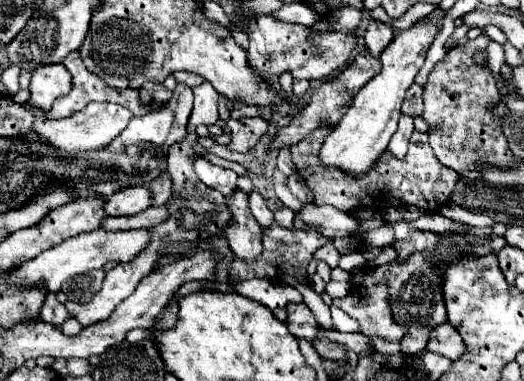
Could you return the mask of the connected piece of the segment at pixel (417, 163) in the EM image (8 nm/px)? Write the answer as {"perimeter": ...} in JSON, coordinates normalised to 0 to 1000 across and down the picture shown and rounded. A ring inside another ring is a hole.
{"perimeter":[[[611,331],[607,341],[592,346],[580,367],[573,367],[553,388],[573,467],[599,504],[599,535],[611,541],[630,535],[653,556],[676,556],[683,546],[710,546],[718,556],[729,556],[744,541],[798,541],[809,556],[828,556],[847,530],[859,525],[870,483],[870,451],[863,451],[832,415],[832,404],[824,404],[813,346],[794,341],[786,352],[779,378],[779,404],[771,420],[756,420],[737,394],[733,415],[725,415],[725,436],[718,436],[718,446],[710,446],[702,467],[687,467],[687,478],[672,478],[672,467],[656,467],[656,457],[649,457],[645,446],[611,446],[607,399],[618,362],[626,357],[626,341],[630,336]]]}

